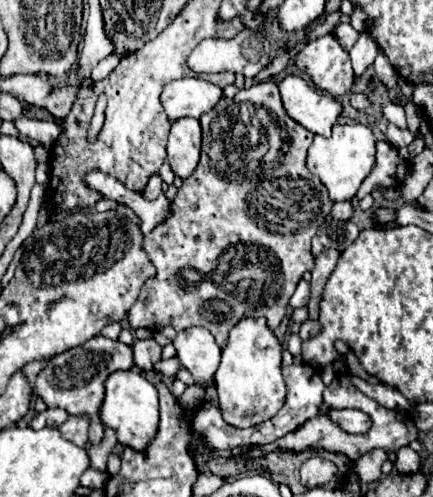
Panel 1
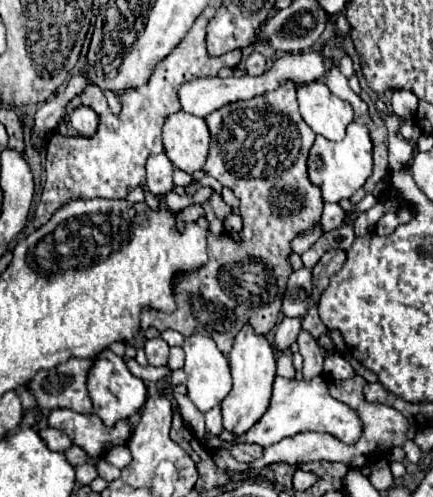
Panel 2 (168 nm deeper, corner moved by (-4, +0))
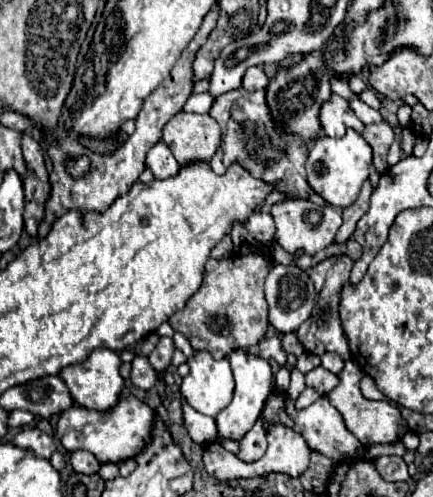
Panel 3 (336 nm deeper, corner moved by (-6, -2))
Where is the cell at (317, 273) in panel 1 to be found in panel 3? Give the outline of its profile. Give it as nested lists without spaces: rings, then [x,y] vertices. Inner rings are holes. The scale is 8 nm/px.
[[[333,256],[327,258],[323,262],[319,262],[317,266],[311,266],[307,270],[309,278],[313,280],[319,300],[317,300],[317,308],[313,308],[313,314],[299,326],[297,330],[297,338],[303,344],[303,348],[311,354],[323,356],[325,352],[337,352],[343,360],[351,358],[349,354],[349,342],[347,336],[341,328],[341,320],[339,320],[339,294],[343,290],[343,286],[349,282],[349,272],[353,268],[353,260],[347,256]]]

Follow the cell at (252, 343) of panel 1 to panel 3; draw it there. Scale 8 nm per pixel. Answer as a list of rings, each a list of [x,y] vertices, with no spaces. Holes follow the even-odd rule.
[[[243,350],[231,352],[229,362],[231,362],[231,370],[235,376],[235,394],[233,394],[233,402],[223,412],[217,414],[215,422],[217,422],[219,438],[241,440],[243,434],[247,434],[247,430],[251,430],[251,426],[259,418],[263,404],[273,390],[273,374],[271,374],[271,366],[267,360],[263,360],[259,356],[249,356]]]

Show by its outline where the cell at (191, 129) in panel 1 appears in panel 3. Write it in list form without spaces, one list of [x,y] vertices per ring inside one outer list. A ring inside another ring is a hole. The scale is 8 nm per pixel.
[[[179,112],[163,128],[163,142],[181,166],[209,160],[219,148],[219,140],[219,124],[209,114]]]

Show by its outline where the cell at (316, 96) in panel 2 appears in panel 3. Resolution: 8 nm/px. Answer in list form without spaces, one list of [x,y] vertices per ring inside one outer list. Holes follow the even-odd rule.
[[[337,94],[327,100],[319,112],[319,120],[323,126],[323,132],[331,138],[341,138],[347,128],[353,128],[355,132],[363,132],[363,122],[355,116],[355,112],[349,108],[349,102]]]

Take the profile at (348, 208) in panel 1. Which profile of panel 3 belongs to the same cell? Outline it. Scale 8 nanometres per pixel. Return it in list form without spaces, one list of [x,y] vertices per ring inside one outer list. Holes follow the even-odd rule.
[[[289,198],[289,200],[277,202],[271,206],[269,214],[275,220],[275,242],[295,258],[301,254],[313,256],[319,250],[331,246],[335,232],[341,226],[341,210],[339,208],[333,208],[329,204],[315,206],[313,202],[309,202],[305,198]]]

